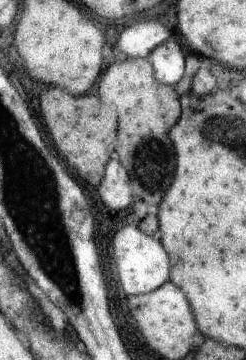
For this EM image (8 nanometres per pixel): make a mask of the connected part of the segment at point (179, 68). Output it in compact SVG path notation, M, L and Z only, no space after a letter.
M177 36L169 38L147 57L152 62L155 76L170 86L174 86L185 73L186 48L177 39Z

